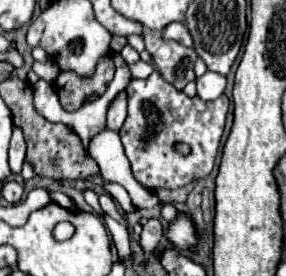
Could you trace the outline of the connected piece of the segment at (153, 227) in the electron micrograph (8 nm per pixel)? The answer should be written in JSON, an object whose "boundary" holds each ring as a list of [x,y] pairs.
{"boundary":[[[149,218],[147,224],[143,224],[143,230],[141,230],[141,238],[139,238],[139,244],[141,244],[141,250],[143,250],[143,258],[147,260],[155,248],[159,246],[159,240],[161,240],[161,222],[157,218]]]}

